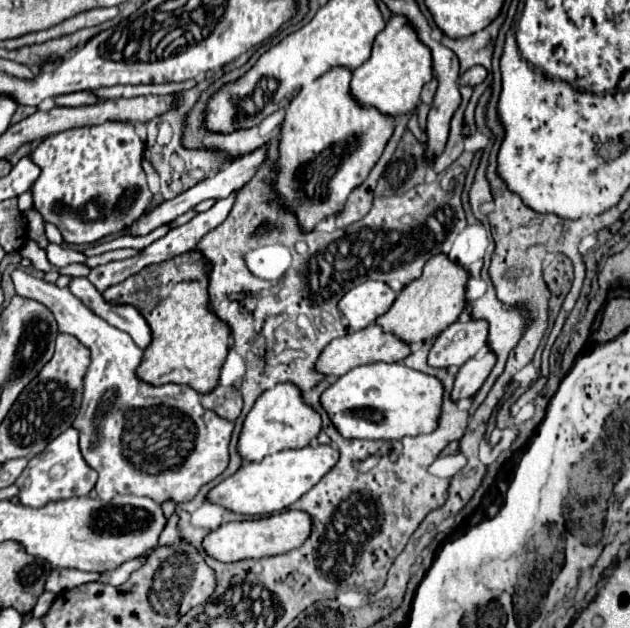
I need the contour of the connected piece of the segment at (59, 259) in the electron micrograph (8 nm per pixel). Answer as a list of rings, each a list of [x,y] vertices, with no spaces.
[[[49,243],[45,247],[45,255],[47,255],[47,261],[53,265],[53,267],[65,267],[69,263],[83,263],[87,257],[81,253],[81,251],[75,251],[75,249],[65,249],[61,245],[55,245],[55,243]]]

